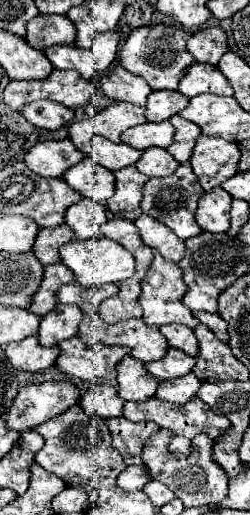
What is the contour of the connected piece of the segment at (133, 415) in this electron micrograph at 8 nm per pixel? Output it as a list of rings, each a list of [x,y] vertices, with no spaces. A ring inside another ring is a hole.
[[[156,397],[152,399],[146,399],[146,401],[140,401],[140,403],[134,403],[134,401],[126,401],[124,403],[124,417],[128,421],[154,421],[158,423],[160,427],[164,429],[170,429],[174,435],[182,435],[182,437],[188,437],[188,439],[194,439],[198,433],[206,433],[210,439],[218,439],[228,427],[228,419],[224,415],[216,415],[204,401],[200,401],[198,397],[190,399],[188,403],[184,405],[174,405],[174,403],[168,403],[168,401],[160,401]]]

